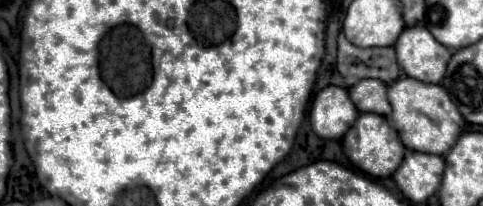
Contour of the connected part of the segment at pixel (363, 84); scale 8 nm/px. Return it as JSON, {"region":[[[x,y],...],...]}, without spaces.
{"region":[[[362,79],[354,87],[350,87],[352,103],[360,113],[380,113],[388,117],[392,113],[388,103],[386,83],[377,79]]]}

